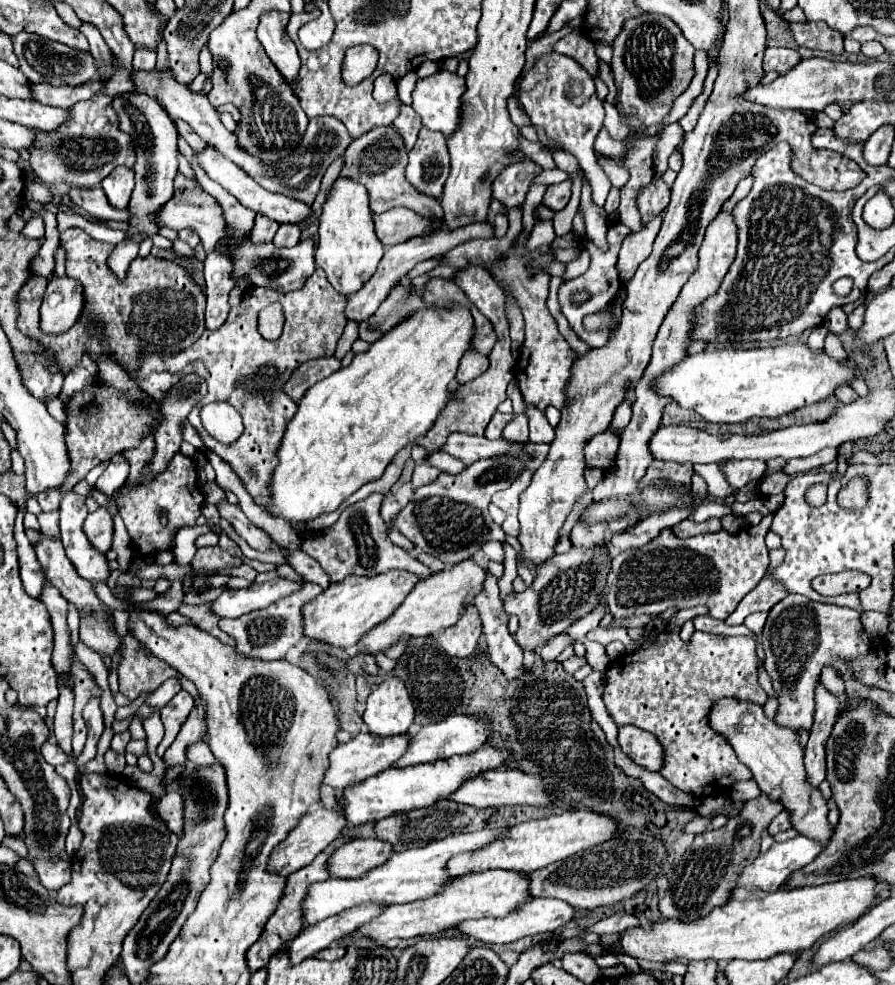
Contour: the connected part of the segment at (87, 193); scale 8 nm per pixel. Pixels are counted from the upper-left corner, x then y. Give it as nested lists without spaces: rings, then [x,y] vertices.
[[[100,186],[96,188],[72,188],[68,192],[70,200],[86,210],[90,216],[95,216],[104,220],[112,220],[117,222],[126,222],[130,216],[130,210],[117,210],[114,207],[110,206],[110,202],[106,200],[104,192]]]

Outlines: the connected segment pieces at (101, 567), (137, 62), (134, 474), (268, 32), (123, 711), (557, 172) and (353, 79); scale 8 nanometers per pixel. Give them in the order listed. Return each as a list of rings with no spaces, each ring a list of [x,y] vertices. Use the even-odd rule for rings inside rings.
[[[76,492],[62,494],[60,532],[62,532],[62,544],[66,548],[66,554],[82,578],[90,582],[106,584],[110,576],[108,558],[88,542],[82,530],[86,516],[88,516],[88,510],[84,504],[84,496]]]
[[[138,50],[134,54],[134,70],[144,70],[144,72],[150,72],[154,70],[154,64],[156,64],[156,52],[152,50]]]
[[[149,436],[142,440],[141,444],[137,448],[132,448],[124,451],[126,460],[130,462],[130,482],[138,480],[138,476],[142,474],[144,466],[148,464],[148,458],[152,458],[154,455],[155,442],[154,439]]]
[[[276,10],[262,14],[256,28],[256,36],[264,46],[268,58],[278,68],[278,72],[292,86],[296,74],[300,72],[300,56],[296,52],[296,44],[286,34],[288,16],[290,14],[282,14]]]
[[[144,692],[144,694],[140,694],[140,696],[136,698],[136,700],[133,700],[128,706],[118,707],[115,720],[130,718],[132,714],[144,703],[144,700],[146,700],[149,695],[149,692]]]
[[[560,169],[543,170],[535,179],[536,184],[557,184],[569,178],[569,175]]]
[[[354,46],[346,52],[344,58],[344,68],[342,68],[342,78],[346,84],[358,84],[362,82],[368,74],[374,72],[378,62],[378,52],[372,46]]]

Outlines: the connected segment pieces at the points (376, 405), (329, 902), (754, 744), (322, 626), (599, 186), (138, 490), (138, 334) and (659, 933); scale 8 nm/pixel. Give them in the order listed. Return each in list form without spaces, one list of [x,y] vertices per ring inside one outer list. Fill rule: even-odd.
[[[458,304],[452,310],[428,308],[398,324],[382,340],[370,344],[366,352],[356,354],[350,366],[314,384],[302,402],[298,402],[298,412],[288,422],[280,448],[276,450],[278,464],[270,480],[270,502],[266,510],[292,524],[310,522],[320,514],[336,510],[364,484],[378,480],[398,450],[414,444],[416,438],[434,426],[438,414],[450,400],[450,386],[462,354],[470,348],[472,334],[474,318],[466,308]]]
[[[484,828],[478,832],[470,832],[470,834],[454,834],[444,840],[430,842],[428,846],[422,846],[422,848],[412,848],[406,852],[392,854],[392,858],[388,858],[388,862],[384,862],[378,868],[368,870],[360,878],[328,878],[324,882],[316,882],[308,888],[308,894],[304,898],[302,920],[304,920],[304,924],[316,924],[330,916],[340,914],[342,910],[350,910],[360,904],[390,906],[390,904],[406,904],[406,902],[414,902],[418,898],[434,896],[442,888],[444,882],[452,880],[446,872],[446,862],[452,856],[462,854],[462,852],[480,850],[480,848],[488,846],[488,842],[494,842],[504,830],[506,828],[494,828],[494,830]]]
[[[718,700],[710,712],[712,728],[726,736],[732,744],[740,762],[744,762],[758,782],[760,790],[772,800],[780,802],[784,810],[790,814],[792,828],[816,842],[824,848],[832,840],[832,826],[828,822],[828,800],[822,792],[808,782],[804,770],[804,750],[798,740],[798,732],[792,728],[780,728],[774,720],[768,720],[764,710],[752,702],[740,700]]]
[[[390,570],[374,578],[366,576],[348,576],[342,582],[330,584],[318,598],[308,602],[302,608],[304,618],[304,636],[314,642],[326,642],[338,648],[354,646],[360,636],[372,630],[376,624],[384,622],[416,586],[418,578],[404,570]]]
[[[548,52],[536,58],[532,68],[522,76],[518,88],[518,100],[524,106],[526,114],[530,116],[532,124],[542,126],[552,140],[556,140],[566,152],[578,158],[586,174],[586,180],[592,188],[592,202],[596,206],[604,206],[612,186],[604,170],[598,166],[594,152],[594,140],[596,134],[602,130],[602,122],[604,122],[604,106],[596,96],[596,86],[592,76],[576,60],[558,52]]]
[[[176,454],[172,458],[172,464],[152,478],[150,482],[140,482],[140,486],[128,486],[120,496],[120,516],[126,524],[126,530],[134,542],[134,548],[140,554],[158,554],[170,548],[170,540],[182,526],[194,526],[200,506],[202,506],[202,492],[196,486],[196,464],[192,458],[186,458],[184,454]],[[160,512],[166,512],[168,526],[160,524]]]
[[[70,227],[66,232],[62,232],[60,243],[66,251],[66,275],[76,278],[84,284],[84,296],[86,296],[84,314],[80,316],[76,326],[72,326],[68,332],[58,334],[58,336],[48,336],[48,334],[44,336],[40,329],[40,304],[42,304],[42,296],[46,290],[46,280],[44,278],[32,278],[22,287],[17,296],[20,310],[17,326],[24,335],[34,338],[42,346],[56,352],[54,362],[60,366],[64,376],[76,366],[76,362],[82,358],[82,354],[86,350],[92,352],[94,360],[98,360],[98,354],[102,354],[102,352],[114,352],[118,362],[138,362],[136,356],[140,352],[144,352],[144,354],[154,354],[154,352],[174,354],[178,350],[192,346],[200,338],[200,334],[204,332],[204,328],[206,328],[204,326],[206,298],[204,298],[202,290],[192,282],[188,272],[182,266],[178,266],[176,262],[168,262],[168,260],[156,262],[156,258],[148,256],[148,268],[130,268],[126,280],[118,280],[110,272],[110,268],[106,266],[106,258],[114,250],[114,244],[98,242],[78,227]]]
[[[856,878],[856,880],[840,880],[820,886],[804,886],[804,888],[792,888],[792,890],[778,890],[772,894],[762,896],[748,896],[740,900],[728,900],[724,906],[714,908],[708,916],[692,922],[680,922],[680,920],[658,920],[650,922],[648,928],[636,926],[628,928],[624,934],[620,934],[618,946],[622,954],[628,954],[632,958],[650,960],[650,962],[676,962],[676,960],[716,960],[716,962],[728,962],[734,958],[744,960],[758,960],[758,958],[770,958],[774,954],[782,952],[800,952],[808,950],[816,940],[822,936],[834,932],[836,928],[858,920],[874,902],[878,892],[876,878]]]

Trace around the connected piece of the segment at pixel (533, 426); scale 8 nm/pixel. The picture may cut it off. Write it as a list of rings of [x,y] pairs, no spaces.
[[[526,406],[530,416],[530,442],[534,444],[550,444],[554,438],[554,428],[548,424],[546,414],[536,406]]]

